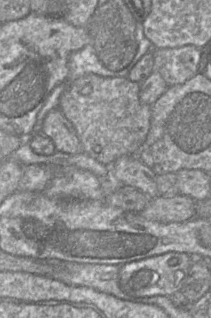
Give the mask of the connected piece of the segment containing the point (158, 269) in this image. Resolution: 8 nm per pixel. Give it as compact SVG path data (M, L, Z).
M168 252L120 267L119 285L134 298L167 296L179 291L193 257L186 253Z

